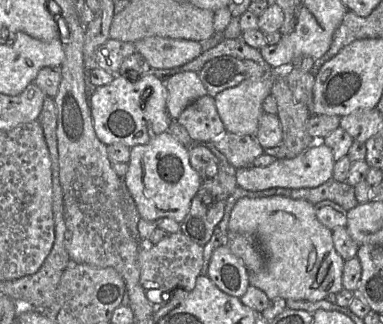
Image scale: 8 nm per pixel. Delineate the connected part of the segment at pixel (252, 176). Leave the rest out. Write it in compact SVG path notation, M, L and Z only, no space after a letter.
M323 140L312 141L310 147L300 155L291 159L276 159L266 167L246 166L236 170L237 185L249 191L269 188L315 188L332 180L334 158L331 148Z

